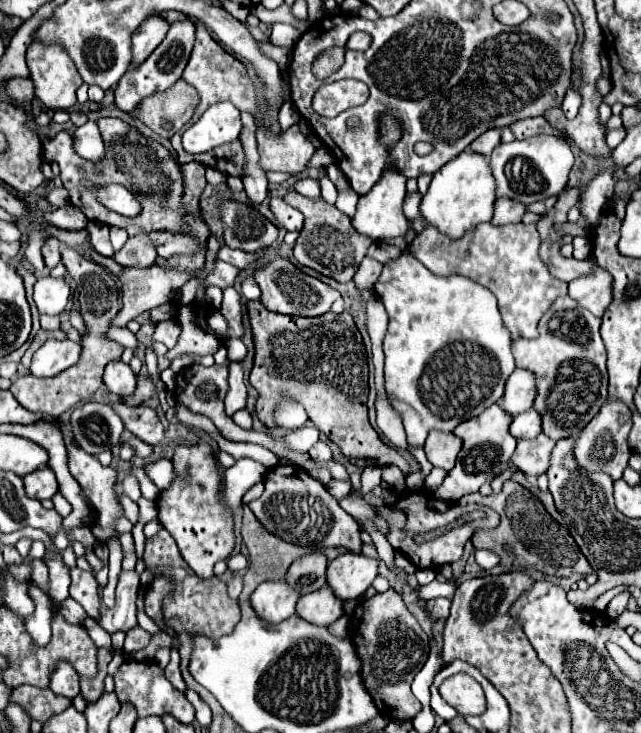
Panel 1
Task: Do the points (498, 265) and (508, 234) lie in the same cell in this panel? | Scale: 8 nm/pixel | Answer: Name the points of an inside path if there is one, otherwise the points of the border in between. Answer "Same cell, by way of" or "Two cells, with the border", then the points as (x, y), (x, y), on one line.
Same cell, by way of (502, 250)

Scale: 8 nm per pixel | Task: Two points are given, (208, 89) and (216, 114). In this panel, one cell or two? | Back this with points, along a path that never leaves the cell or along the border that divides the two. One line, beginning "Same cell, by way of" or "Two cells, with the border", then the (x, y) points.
Two cells, with the border (190, 154), (182, 144), (183, 133), (197, 123), (209, 105), (214, 105), (219, 101), (230, 101), (237, 109), (240, 109), (240, 112)

